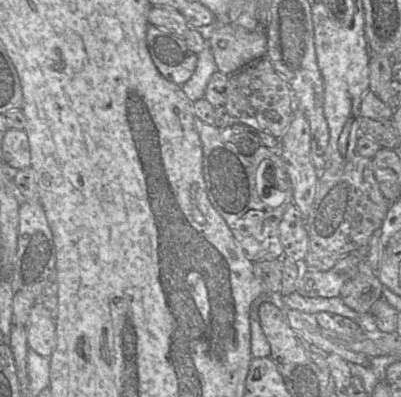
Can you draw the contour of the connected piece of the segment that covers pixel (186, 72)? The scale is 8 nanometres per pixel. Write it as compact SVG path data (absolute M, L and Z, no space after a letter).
M149 24L146 42L155 67L165 79L182 86L191 78L198 53L191 51L182 38Z

